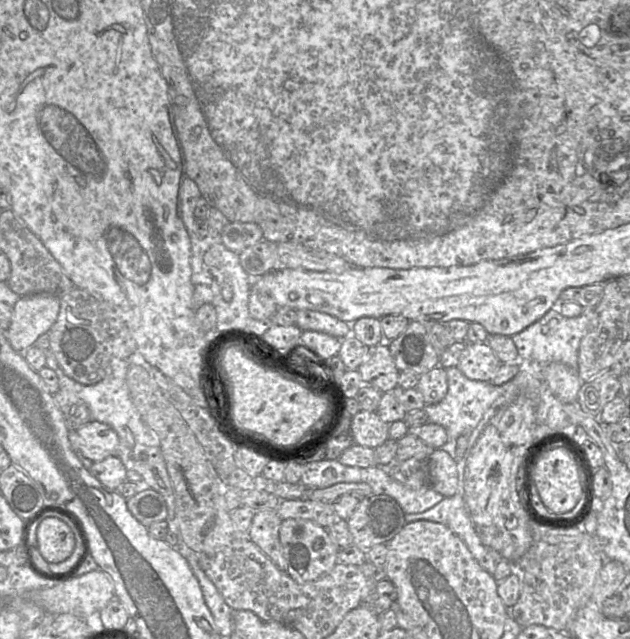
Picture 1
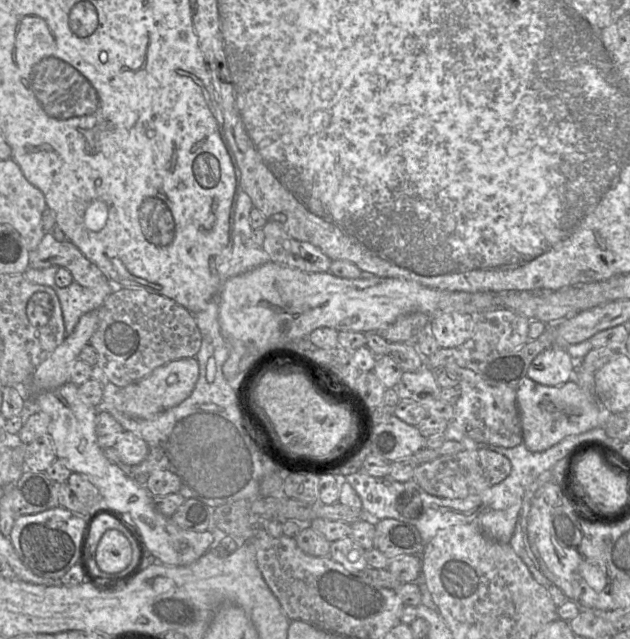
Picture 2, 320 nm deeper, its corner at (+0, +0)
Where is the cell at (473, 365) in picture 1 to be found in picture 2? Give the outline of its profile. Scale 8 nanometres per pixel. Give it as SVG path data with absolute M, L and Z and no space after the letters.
M550 347L535 357L527 378L545 386L558 386L572 380L576 368L577 362L566 348Z

